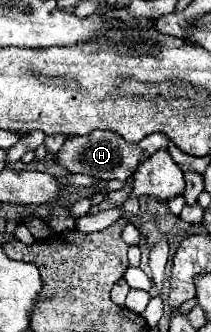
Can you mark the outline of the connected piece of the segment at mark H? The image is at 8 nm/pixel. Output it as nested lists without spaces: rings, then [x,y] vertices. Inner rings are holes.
[[[93,130],[87,136],[67,138],[61,152],[55,154],[55,162],[59,166],[63,166],[67,172],[79,172],[79,174],[87,174],[87,176],[93,176],[99,180],[121,180],[121,182],[125,182],[145,158],[149,158],[151,154],[155,154],[161,148],[167,148],[167,144],[169,144],[167,136],[159,134],[159,132],[153,132],[153,134],[145,136],[141,142],[131,144],[131,142],[125,142],[115,132]]]

